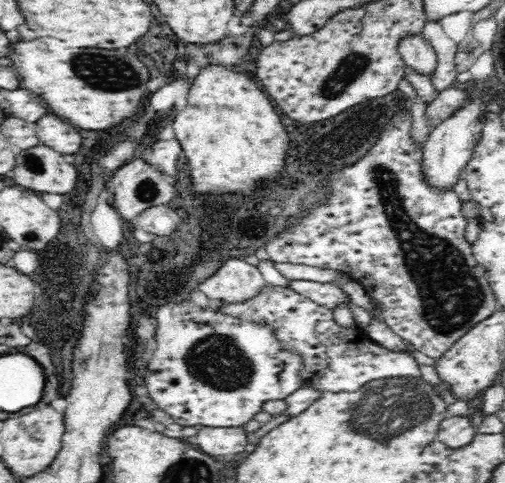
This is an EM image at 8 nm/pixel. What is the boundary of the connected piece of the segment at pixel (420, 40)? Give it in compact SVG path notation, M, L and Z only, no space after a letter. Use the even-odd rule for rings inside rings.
M406 33L399 38L397 50L405 66L431 76L437 65L437 54L432 44L424 38L424 33Z

